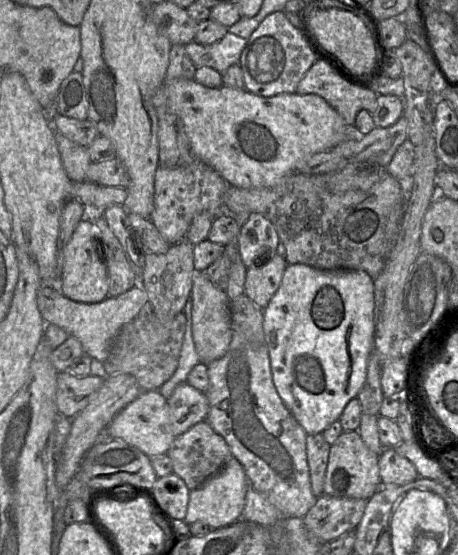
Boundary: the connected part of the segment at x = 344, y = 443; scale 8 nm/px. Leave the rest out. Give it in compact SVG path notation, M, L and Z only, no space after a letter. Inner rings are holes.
M357 430L343 431L330 448L323 495L368 500L383 486L378 462L379 454L367 447Z

